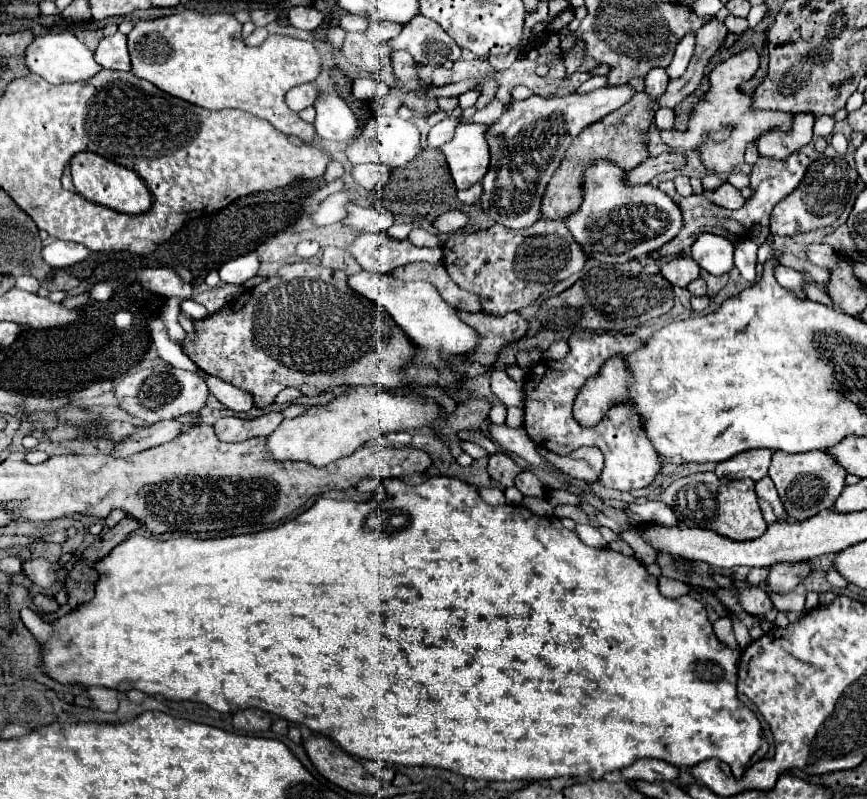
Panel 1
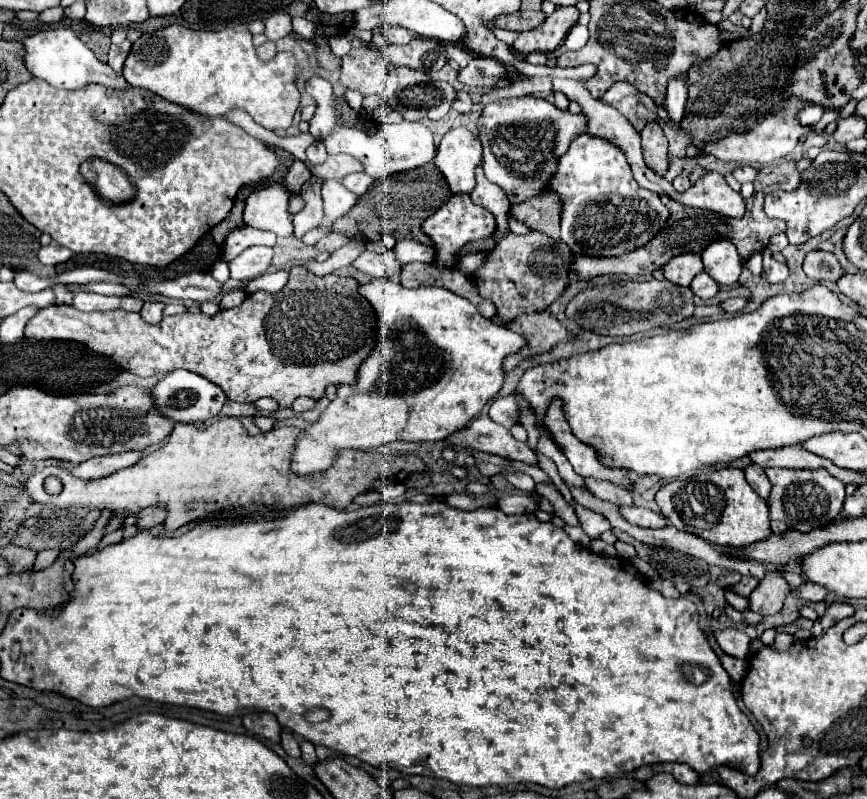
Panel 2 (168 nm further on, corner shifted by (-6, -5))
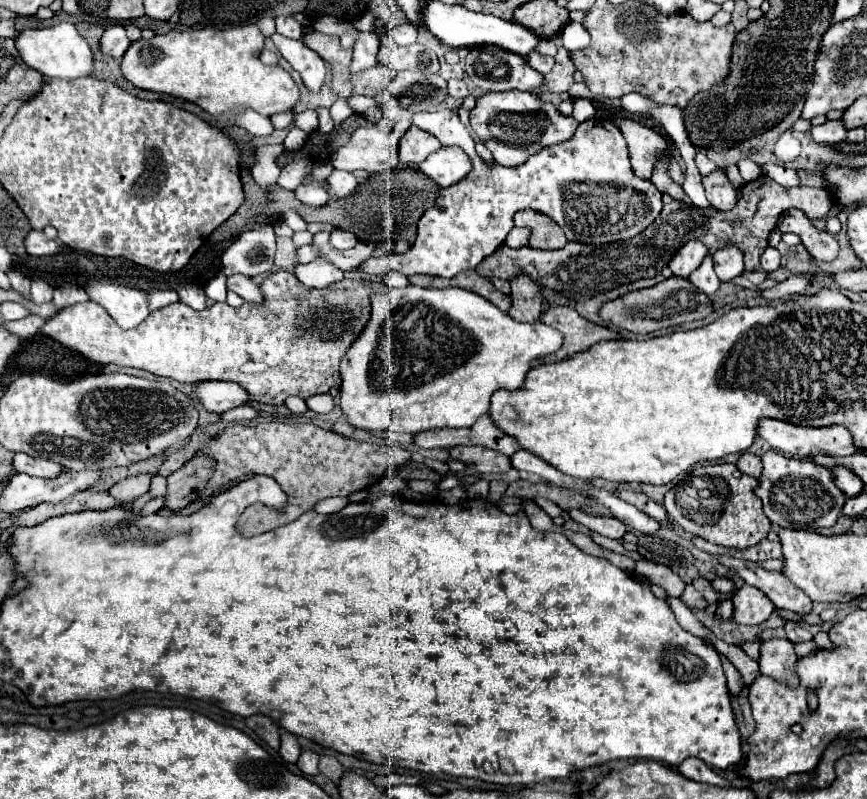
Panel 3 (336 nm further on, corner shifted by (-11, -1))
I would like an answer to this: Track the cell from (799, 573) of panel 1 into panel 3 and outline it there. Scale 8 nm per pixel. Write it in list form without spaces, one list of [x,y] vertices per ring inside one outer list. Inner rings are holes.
[[[742,585],[734,593],[732,601],[734,601],[734,621],[742,625],[760,625],[774,611],[774,603],[770,603],[766,595],[762,595],[756,587],[750,585]]]

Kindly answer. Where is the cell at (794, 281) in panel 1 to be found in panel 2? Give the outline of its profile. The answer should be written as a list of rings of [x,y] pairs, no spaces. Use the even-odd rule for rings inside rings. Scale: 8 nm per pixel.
[[[769,249],[763,251],[763,277],[769,281],[769,283],[781,283],[785,281],[789,275],[787,271],[787,265],[785,263],[777,263],[773,259],[773,253]]]

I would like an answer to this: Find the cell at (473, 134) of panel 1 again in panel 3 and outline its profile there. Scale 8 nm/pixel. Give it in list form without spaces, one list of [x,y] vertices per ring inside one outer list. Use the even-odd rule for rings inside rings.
[[[442,147],[434,151],[430,157],[426,157],[418,167],[440,187],[452,187],[470,173],[472,163],[468,155],[462,151],[462,147]]]

